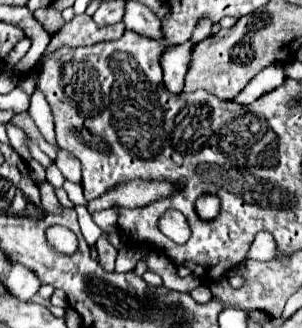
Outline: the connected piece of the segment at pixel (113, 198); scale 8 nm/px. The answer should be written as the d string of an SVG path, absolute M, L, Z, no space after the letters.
M130 180L128 184L120 184L120 188L112 188L112 192L106 192L106 196L88 202L88 210L94 212L104 208L114 208L116 204L124 208L140 208L144 204L152 204L152 200L162 200L164 196L172 196L172 192L176 192L176 184Z

